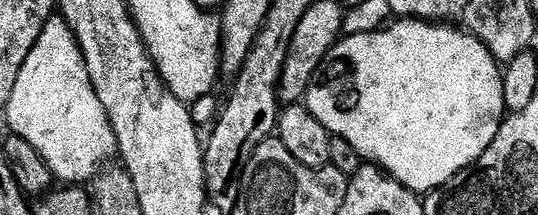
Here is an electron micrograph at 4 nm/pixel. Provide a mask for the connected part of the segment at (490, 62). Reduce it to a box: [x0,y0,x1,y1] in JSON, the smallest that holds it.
[303,18,507,196]

